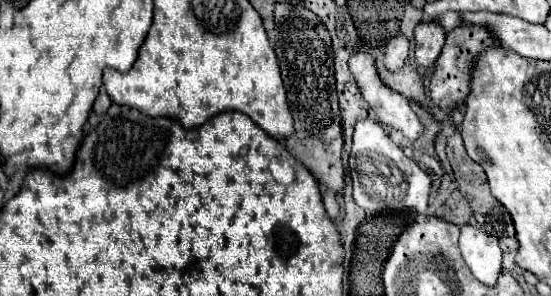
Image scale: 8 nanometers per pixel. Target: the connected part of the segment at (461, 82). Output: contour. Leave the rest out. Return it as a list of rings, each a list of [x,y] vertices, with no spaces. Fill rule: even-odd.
[[[460,26],[448,32],[446,44],[436,60],[436,70],[430,80],[430,96],[434,104],[446,102],[448,110],[454,112],[456,104],[468,96],[468,80],[472,78],[472,64],[476,62],[476,56],[480,56],[480,52],[490,46],[498,46],[498,40],[484,26]]]

